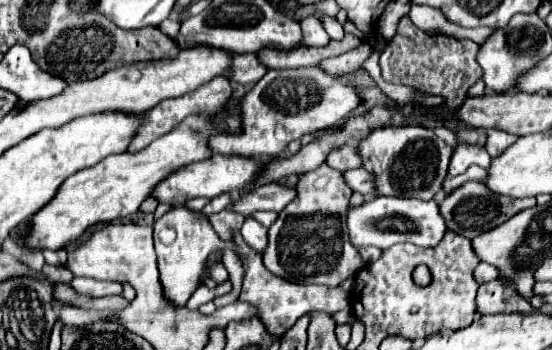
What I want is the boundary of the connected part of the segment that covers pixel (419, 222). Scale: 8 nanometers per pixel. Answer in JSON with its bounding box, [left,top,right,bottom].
[348,196,446,250]

